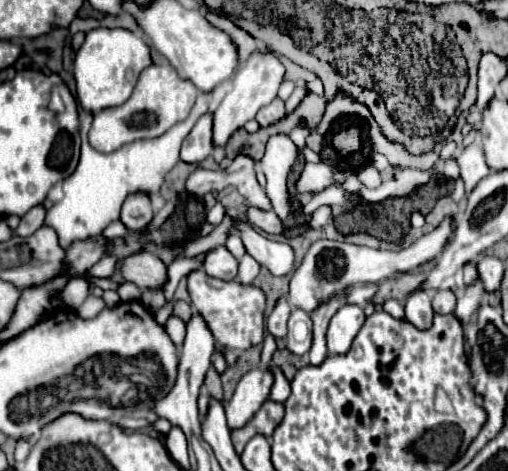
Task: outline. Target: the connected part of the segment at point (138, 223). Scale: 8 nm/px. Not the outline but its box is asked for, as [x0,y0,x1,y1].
[121,193,151,235]

